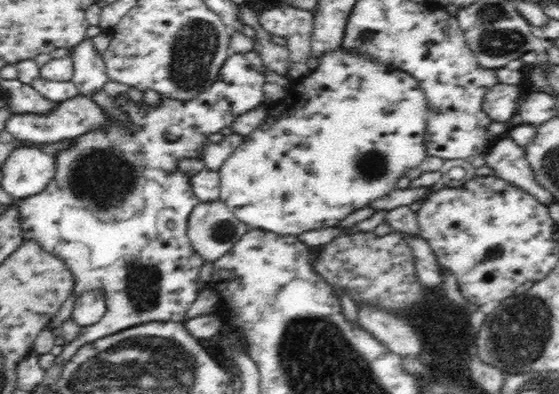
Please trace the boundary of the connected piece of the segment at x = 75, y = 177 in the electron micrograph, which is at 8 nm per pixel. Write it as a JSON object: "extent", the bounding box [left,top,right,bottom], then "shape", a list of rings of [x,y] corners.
{"extent":[18,50,267,364],"shape":[[[254,50],[247,54],[236,54],[231,52],[226,63],[220,68],[219,76],[216,82],[209,87],[209,90],[202,92],[196,98],[190,98],[188,102],[183,100],[176,100],[175,98],[161,97],[161,105],[159,107],[150,107],[144,102],[136,104],[131,98],[124,98],[120,96],[116,99],[112,98],[112,101],[128,115],[128,121],[130,126],[124,126],[123,122],[117,122],[113,118],[108,116],[108,124],[102,126],[100,130],[90,130],[86,134],[80,134],[76,138],[72,139],[72,146],[69,150],[55,154],[56,158],[56,170],[54,172],[54,178],[50,180],[48,186],[38,194],[32,194],[32,196],[26,196],[26,198],[18,199],[18,213],[20,213],[20,230],[22,230],[25,240],[37,242],[46,252],[61,258],[64,264],[68,266],[68,269],[72,271],[72,278],[74,280],[74,286],[72,286],[72,297],[79,297],[86,291],[96,290],[105,295],[106,314],[100,318],[96,323],[92,323],[90,326],[83,326],[78,333],[78,336],[62,346],[61,354],[55,356],[54,364],[68,362],[74,354],[78,352],[80,346],[88,344],[88,342],[94,342],[98,338],[104,338],[108,334],[116,334],[120,330],[128,330],[132,326],[140,326],[144,322],[178,322],[182,323],[185,320],[185,314],[188,312],[192,303],[197,299],[200,292],[198,288],[198,276],[200,274],[200,268],[204,261],[202,257],[193,249],[192,243],[187,235],[187,222],[190,218],[192,210],[199,203],[198,198],[194,194],[191,187],[191,177],[180,172],[178,170],[178,162],[182,158],[202,158],[202,150],[204,145],[208,143],[209,134],[220,132],[222,128],[230,127],[235,118],[239,115],[247,113],[252,108],[267,104],[264,95],[264,84],[266,80],[266,67],[262,63],[261,55]]]}

